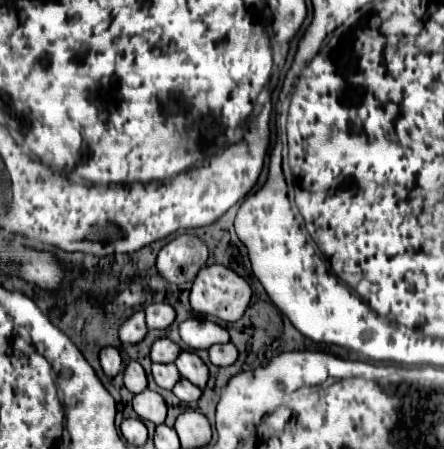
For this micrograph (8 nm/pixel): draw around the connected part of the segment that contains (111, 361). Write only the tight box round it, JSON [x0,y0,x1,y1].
[100,346,122,378]

